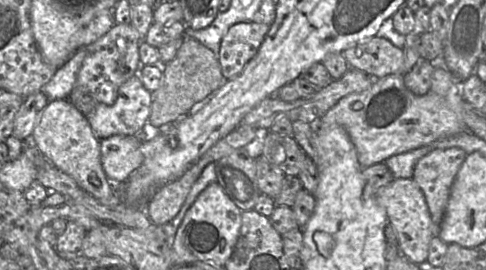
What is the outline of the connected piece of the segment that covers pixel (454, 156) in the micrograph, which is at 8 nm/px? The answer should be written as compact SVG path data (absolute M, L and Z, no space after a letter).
M458 147L435 149L419 159L414 167L412 179L424 194L434 237L439 237L452 185L466 156L467 153Z

